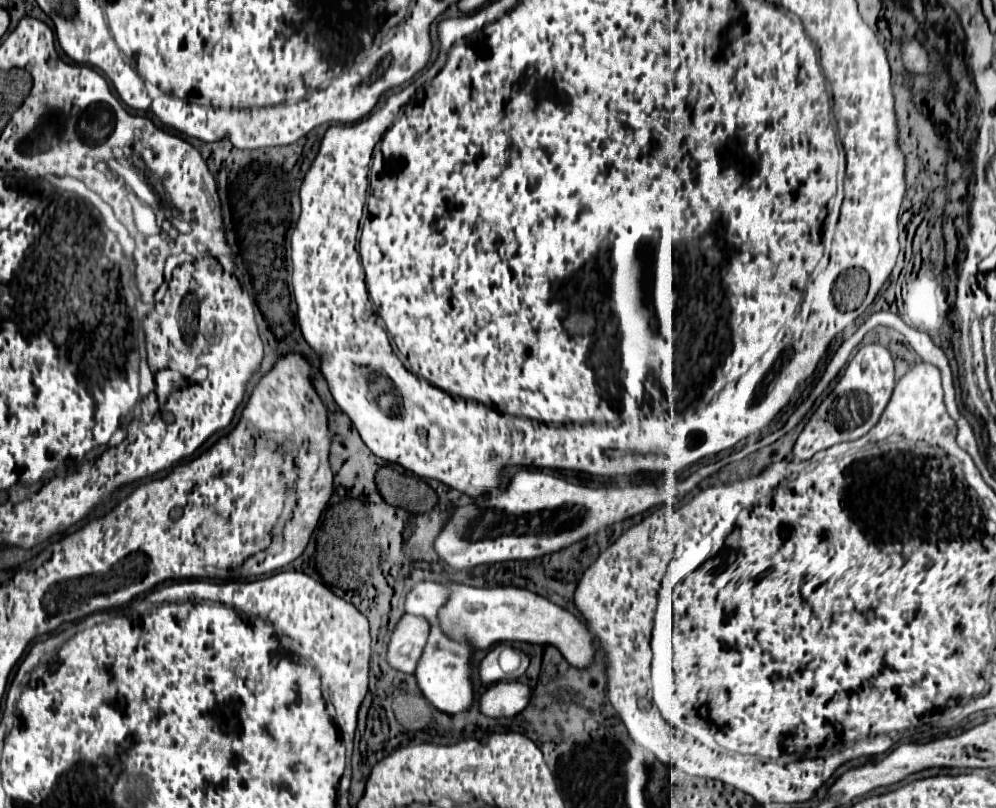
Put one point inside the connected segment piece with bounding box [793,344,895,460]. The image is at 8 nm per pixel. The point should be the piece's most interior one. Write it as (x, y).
(850, 410)

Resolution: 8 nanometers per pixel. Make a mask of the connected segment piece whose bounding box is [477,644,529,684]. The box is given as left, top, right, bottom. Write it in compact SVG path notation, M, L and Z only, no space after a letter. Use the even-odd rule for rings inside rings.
M499 644L499 646L491 648L489 654L481 660L481 664L479 664L479 668L477 668L477 674L479 674L479 680L481 680L483 684L493 684L493 682L499 682L499 680L515 680L515 678L519 678L519 676L525 672L525 668L527 668L527 664L529 664L529 662L527 662L527 656L523 656L523 664L521 664L515 672L507 674L507 672L501 670L497 658L499 658L499 654L501 654L503 648L505 648L505 644Z

